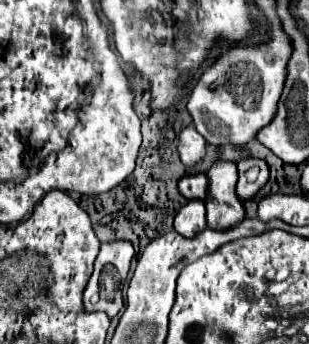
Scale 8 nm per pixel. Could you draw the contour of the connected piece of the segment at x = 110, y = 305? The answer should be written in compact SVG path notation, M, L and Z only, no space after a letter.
M112 241L100 247L94 273L84 289L84 309L104 311L110 319L122 309L122 283L126 281L135 251L128 241Z

